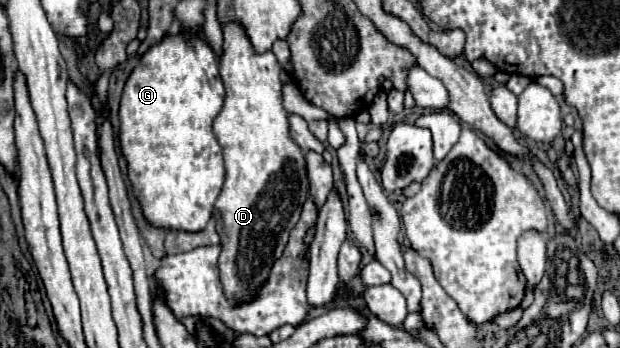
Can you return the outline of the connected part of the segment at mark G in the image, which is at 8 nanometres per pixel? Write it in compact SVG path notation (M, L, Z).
M195 34L165 36L141 56L127 78L119 106L119 146L149 226L183 232L207 226L225 178L221 146L211 130L223 98L217 56Z

